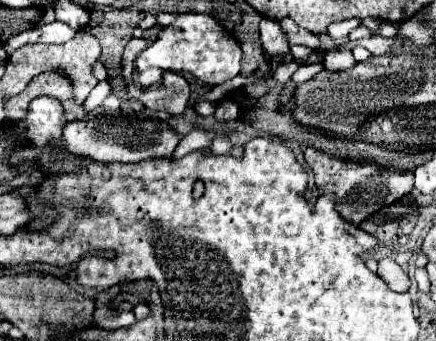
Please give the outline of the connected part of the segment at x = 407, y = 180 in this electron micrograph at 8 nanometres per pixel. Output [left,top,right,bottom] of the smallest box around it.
[304,147,414,225]

